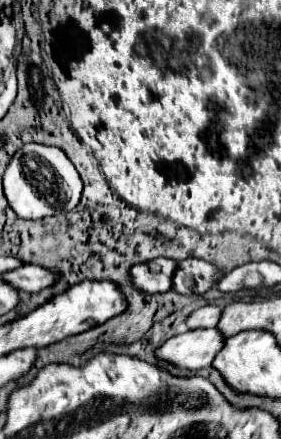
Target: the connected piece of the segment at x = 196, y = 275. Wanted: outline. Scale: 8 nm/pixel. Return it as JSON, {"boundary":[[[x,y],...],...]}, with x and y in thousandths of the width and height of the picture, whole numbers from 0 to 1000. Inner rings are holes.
{"boundary":[[[651,590],[630,595],[630,617],[616,622],[616,663],[644,672],[715,672],[758,654],[786,631],[786,617],[715,590]]]}

